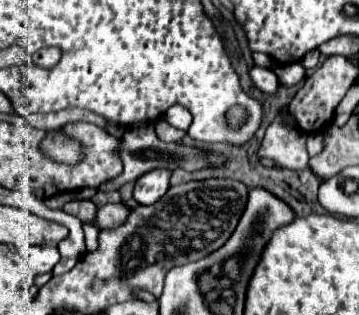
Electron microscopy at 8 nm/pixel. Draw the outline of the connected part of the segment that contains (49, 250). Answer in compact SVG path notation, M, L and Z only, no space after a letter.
M30 247L26 261L34 273L48 273L54 269L54 265L60 261L58 247Z

